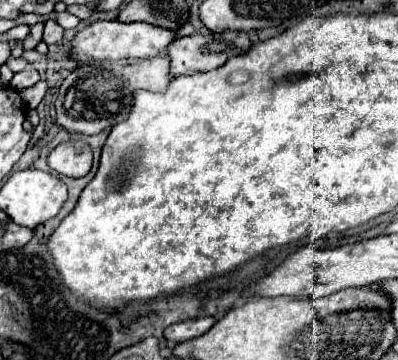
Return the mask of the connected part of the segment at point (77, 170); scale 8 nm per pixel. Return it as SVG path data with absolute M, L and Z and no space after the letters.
M82 140L62 142L50 152L48 166L62 176L70 178L86 176L92 168L92 150Z

